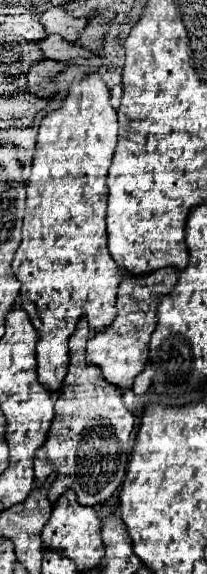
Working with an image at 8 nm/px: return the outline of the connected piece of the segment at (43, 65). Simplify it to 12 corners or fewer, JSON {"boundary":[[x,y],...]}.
{"boundary":[[36,61],[28,71],[28,91],[48,95],[52,77],[64,63]]}

